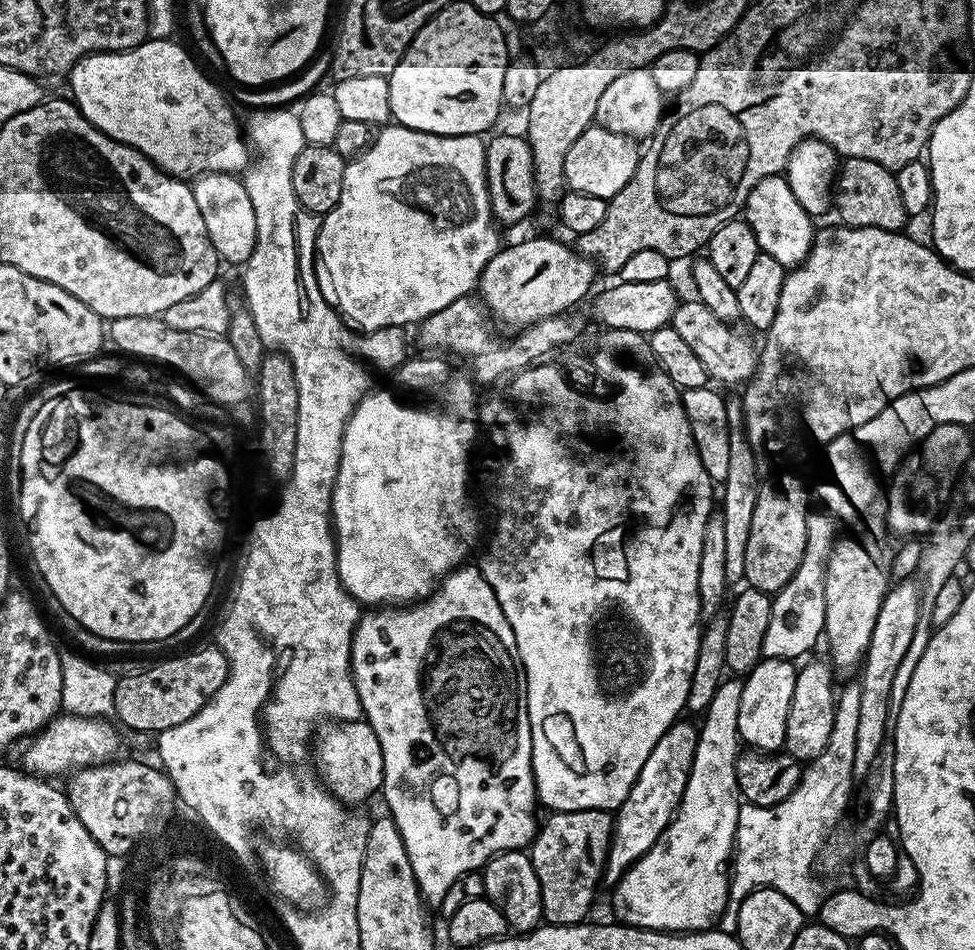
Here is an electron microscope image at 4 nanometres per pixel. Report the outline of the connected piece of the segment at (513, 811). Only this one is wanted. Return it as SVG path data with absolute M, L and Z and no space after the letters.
M468 567L451 569L447 573L449 576L444 581L439 581L436 591L419 603L413 602L407 606L380 606L375 610L368 610L372 612L365 611L352 635L352 677L358 690L360 710L363 719L367 720L368 725L374 730L378 746L382 746L382 797L384 796L385 802L388 803L386 812L398 826L402 842L406 842L406 854L410 858L410 866L414 869L418 890L424 903L429 906L439 906L442 898L446 898L446 890L450 890L450 886L454 886L458 878L471 872L480 872L499 852L527 849L535 840L538 831L538 801L532 773L532 735L528 717L526 674L518 654L518 642L514 638L514 630L510 630L510 622L506 622L506 614L502 614L502 606L498 606L498 598L494 598L494 590L490 590L490 582L482 578L479 567Z

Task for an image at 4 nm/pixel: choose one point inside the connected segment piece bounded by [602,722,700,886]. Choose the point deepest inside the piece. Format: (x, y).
(642, 817)

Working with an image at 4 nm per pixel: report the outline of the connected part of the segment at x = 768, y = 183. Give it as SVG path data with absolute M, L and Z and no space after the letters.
M783 175L771 176L758 182L756 190L750 194L750 198L746 198L742 219L748 223L750 230L754 230L754 238L758 238L761 252L782 262L784 269L798 267L810 254L814 235L813 217L802 208Z

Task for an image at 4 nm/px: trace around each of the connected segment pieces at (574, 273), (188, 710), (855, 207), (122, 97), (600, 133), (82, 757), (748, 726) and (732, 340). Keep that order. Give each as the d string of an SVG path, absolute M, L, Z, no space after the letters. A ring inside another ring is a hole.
M536 236L533 240L520 240L509 248L508 245L501 247L494 258L490 258L480 275L478 296L497 325L519 330L575 309L579 305L576 303L593 291L596 272L597 265L575 247L568 245L567 248L562 241L548 236Z
M211 647L188 652L185 656L172 656L169 660L157 659L157 664L145 672L121 675L114 690L115 719L132 732L159 734L162 730L170 730L170 726L182 726L182 722L194 718L194 714L222 690L222 682L228 677L228 660L219 647Z
M850 156L839 165L834 185L834 212L840 215L839 223L849 228L877 228L891 232L904 232L907 224L910 223L906 206L902 206L896 174L886 170L886 166L878 166L878 162L870 162L870 158Z
M149 38L125 52L95 52L82 58L66 77L66 83L72 87L71 99L102 134L146 154L150 162L170 176L195 178L205 172L243 173L250 163L250 145L242 135L241 121L236 121L223 94L204 77L205 69L192 61L193 53L174 41Z
M599 126L587 128L582 138L578 138L578 142L574 142L574 146L570 146L566 154L565 185L573 192L612 200L614 194L618 194L618 190L622 190L626 182L630 182L640 161L641 149L635 148L632 144L635 143L629 137L619 136L605 128Z
M57 715L27 741L23 767L40 778L56 778L52 776L63 777L73 770L94 768L98 764L115 761L121 755L120 736L116 733L117 725L108 723L112 722L94 716Z
M762 658L752 672L743 677L742 706L738 706L740 739L749 749L776 754L784 747L786 718L794 702L794 682L798 668L793 661Z
M689 298L688 301L677 303L672 315L671 328L678 330L678 335L683 338L698 354L702 366L706 366L709 377L717 385L737 384L743 386L756 375L758 361L758 344L747 336L747 331L739 332L739 327L722 322L701 300ZM717 380L717 382L716 382ZM720 383L720 384L719 384Z

